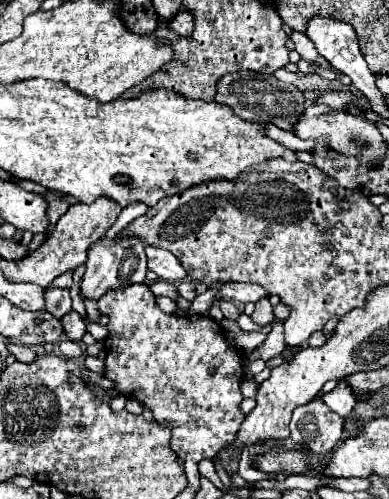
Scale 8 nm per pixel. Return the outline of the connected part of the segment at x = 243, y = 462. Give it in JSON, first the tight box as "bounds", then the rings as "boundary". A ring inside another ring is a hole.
{"bounds":[237,448,274,483],"boundary":[[[245,448],[241,453],[238,471],[237,471],[240,477],[242,477],[244,480],[246,480],[249,483],[259,481],[263,478],[274,479],[272,476],[266,475],[260,472],[259,470],[252,468],[249,465],[249,455],[250,455],[249,448]]]}

